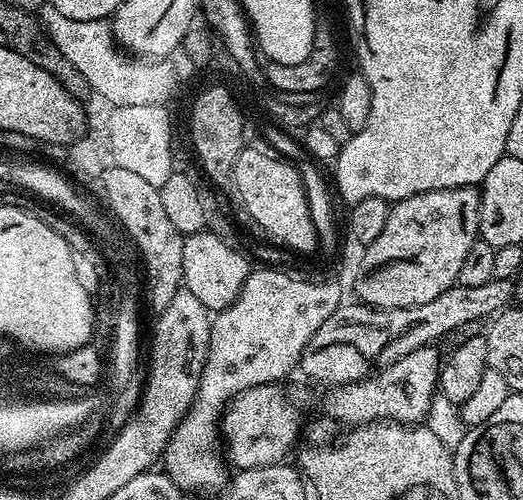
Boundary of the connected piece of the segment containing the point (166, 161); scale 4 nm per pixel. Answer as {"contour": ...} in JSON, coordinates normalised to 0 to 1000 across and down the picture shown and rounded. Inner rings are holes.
{"contour":[[[315,210],[289,214],[222,214],[208,234],[208,298],[216,304],[214,328],[243,334],[243,342],[260,342],[281,366],[306,372],[335,344],[331,330],[331,242],[323,236]]]}

